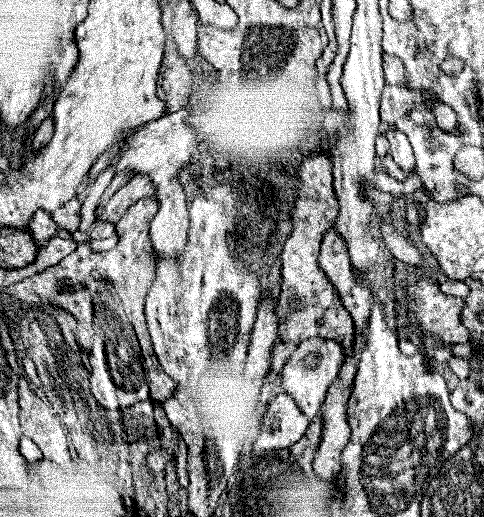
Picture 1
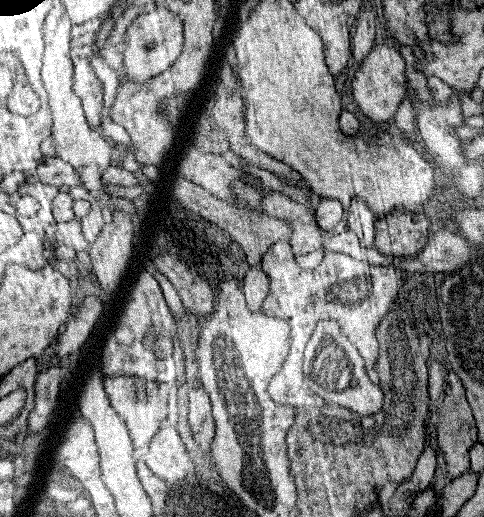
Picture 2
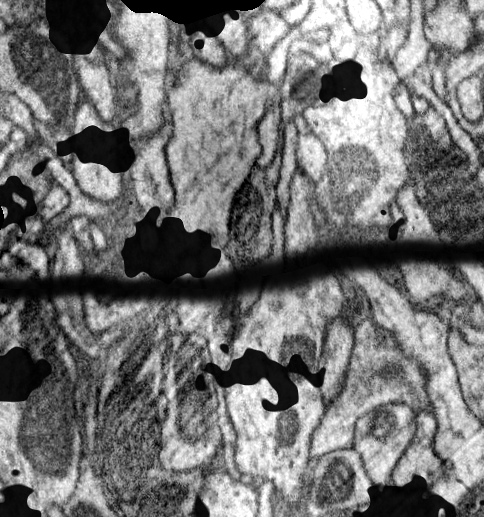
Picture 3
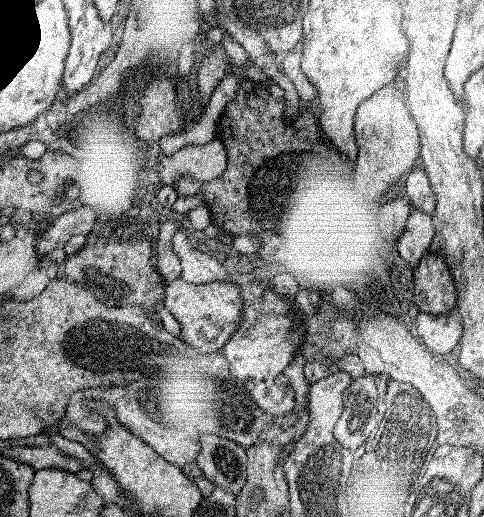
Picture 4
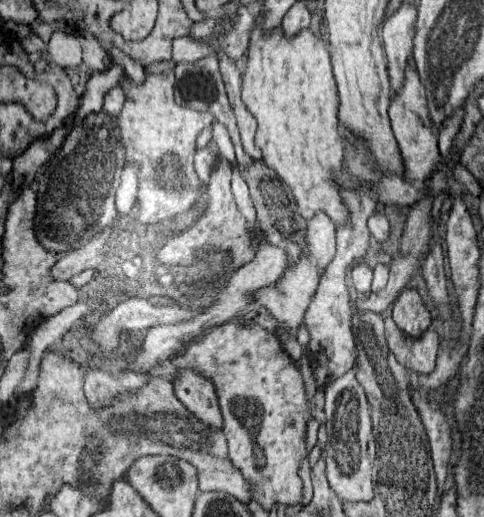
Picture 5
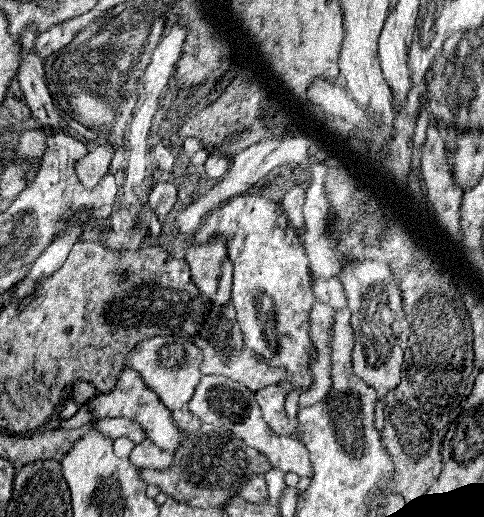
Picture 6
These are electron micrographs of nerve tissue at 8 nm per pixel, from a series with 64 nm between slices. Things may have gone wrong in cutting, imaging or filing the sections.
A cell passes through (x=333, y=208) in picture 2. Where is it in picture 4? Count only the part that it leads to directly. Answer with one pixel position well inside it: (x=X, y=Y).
(x=393, y=218)

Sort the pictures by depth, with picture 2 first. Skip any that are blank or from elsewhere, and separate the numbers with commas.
2, 1, 3, 5, 6, 4

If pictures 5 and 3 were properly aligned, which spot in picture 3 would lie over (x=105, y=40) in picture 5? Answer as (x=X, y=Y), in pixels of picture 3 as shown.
(x=399, y=40)

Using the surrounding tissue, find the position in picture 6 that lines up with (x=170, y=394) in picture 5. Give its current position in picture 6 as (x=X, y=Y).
(x=188, y=280)

